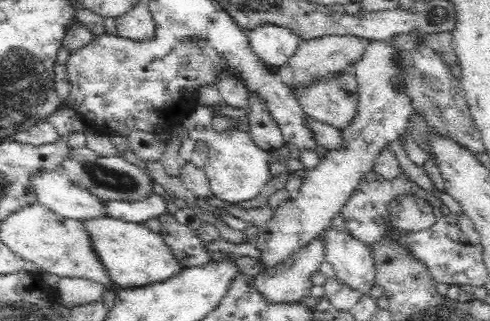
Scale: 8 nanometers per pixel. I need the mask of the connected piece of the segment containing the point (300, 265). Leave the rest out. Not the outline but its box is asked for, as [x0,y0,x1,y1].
[253,237,323,305]

